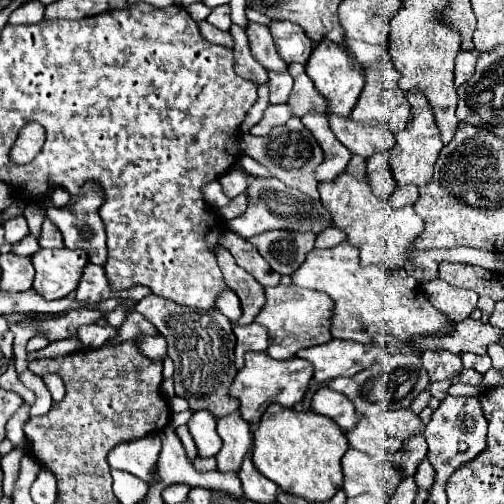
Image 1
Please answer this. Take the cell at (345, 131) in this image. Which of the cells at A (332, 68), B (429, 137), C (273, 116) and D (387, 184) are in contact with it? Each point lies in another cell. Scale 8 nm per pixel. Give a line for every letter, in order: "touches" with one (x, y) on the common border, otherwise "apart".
A: touches (338, 114)
B: touches (393, 143)
C: apart
D: touches (376, 152)

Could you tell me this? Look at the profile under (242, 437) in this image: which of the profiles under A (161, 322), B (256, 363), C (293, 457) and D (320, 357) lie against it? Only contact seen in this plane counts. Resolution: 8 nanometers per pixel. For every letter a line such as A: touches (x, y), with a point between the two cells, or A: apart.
A: touches (227, 414)
B: touches (243, 417)
C: touches (252, 442)
D: apart

